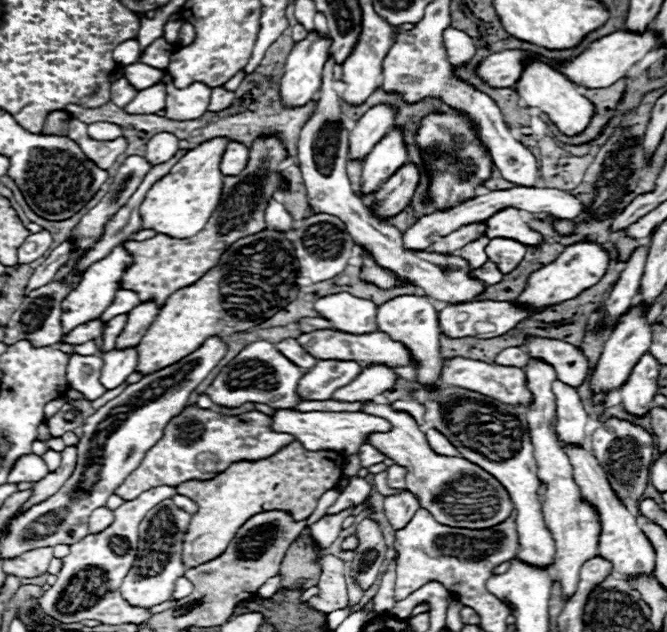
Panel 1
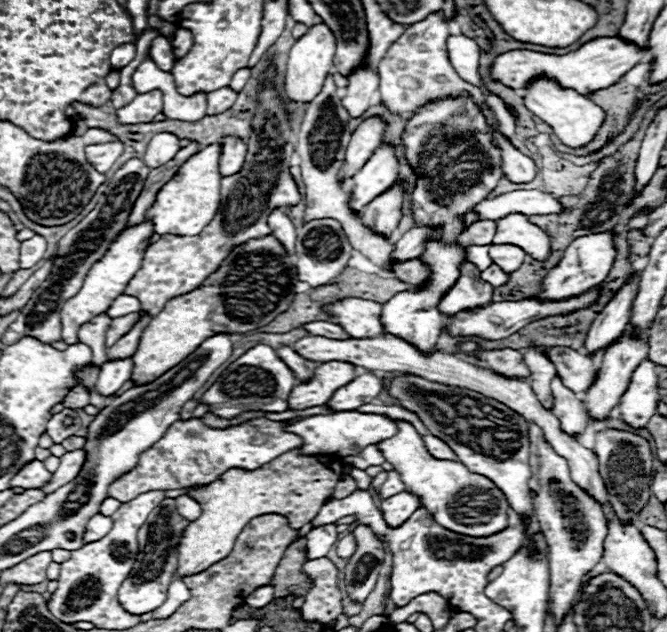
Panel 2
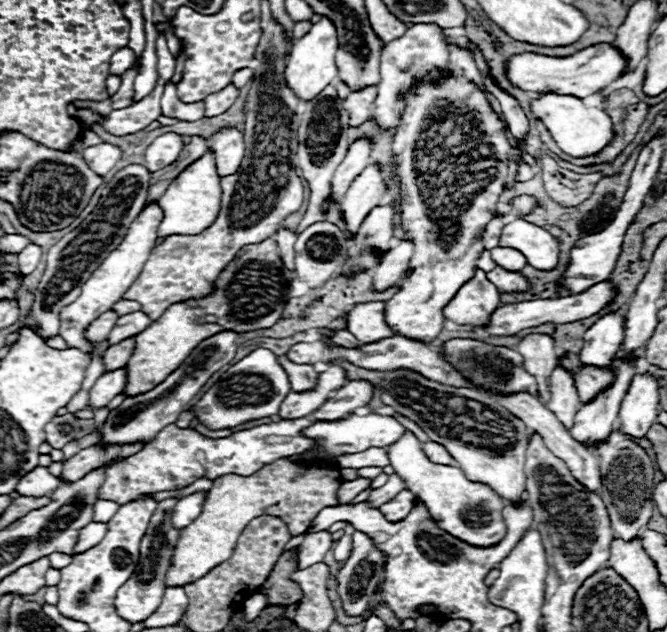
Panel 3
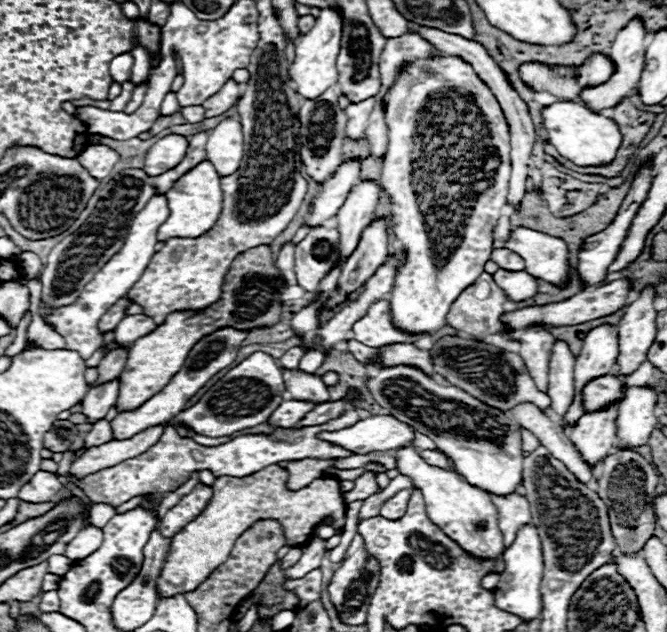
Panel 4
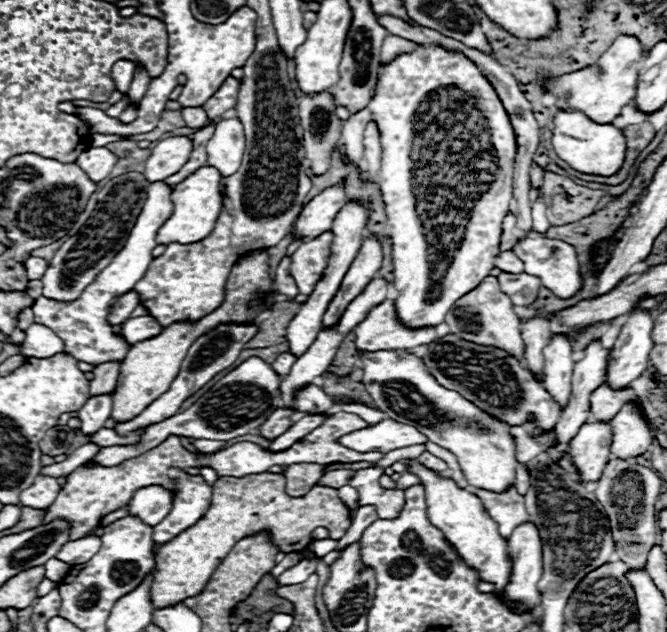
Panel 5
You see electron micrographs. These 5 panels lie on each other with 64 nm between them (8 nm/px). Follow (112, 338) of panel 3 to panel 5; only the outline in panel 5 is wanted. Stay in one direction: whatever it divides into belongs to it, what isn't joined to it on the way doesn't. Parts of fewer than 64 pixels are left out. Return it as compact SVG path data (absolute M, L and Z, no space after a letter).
M138 316L138 318L128 318L120 326L120 336L128 340L128 344L136 344L140 340L148 340L152 336L160 334L160 324L152 320L152 316Z

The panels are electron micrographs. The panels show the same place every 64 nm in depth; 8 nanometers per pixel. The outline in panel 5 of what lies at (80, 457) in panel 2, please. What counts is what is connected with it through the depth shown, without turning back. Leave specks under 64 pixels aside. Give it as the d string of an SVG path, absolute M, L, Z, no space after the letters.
M252 356L252 358L244 360L238 368L228 372L222 380L218 380L188 410L184 410L184 412L160 422L160 424L148 426L144 430L144 434L140 436L138 444L100 448L100 452L88 462L100 464L100 466L116 466L128 458L136 458L136 456L144 454L150 448L156 448L170 434L190 436L190 438L206 438L206 440L232 440L236 436L242 436L242 434L256 430L282 404L284 402L282 402L282 392L280 392L280 376L274 372L274 368L268 362L264 362L258 356Z

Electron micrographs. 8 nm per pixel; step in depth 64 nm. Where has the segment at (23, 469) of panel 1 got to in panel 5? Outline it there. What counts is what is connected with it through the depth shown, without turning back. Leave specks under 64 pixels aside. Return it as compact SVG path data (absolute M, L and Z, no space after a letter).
M36 476L32 488L26 488L26 492L20 492L20 504L32 506L32 508L48 508L54 498L60 492L60 484L52 476Z

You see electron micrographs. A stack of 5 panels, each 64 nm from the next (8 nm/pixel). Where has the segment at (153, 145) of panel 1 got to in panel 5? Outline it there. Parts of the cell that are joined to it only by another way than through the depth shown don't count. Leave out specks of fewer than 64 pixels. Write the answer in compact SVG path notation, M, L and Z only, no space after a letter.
M170 136L160 140L146 160L144 170L146 180L156 182L164 180L166 176L172 176L188 162L190 152L192 152L192 140L186 136Z

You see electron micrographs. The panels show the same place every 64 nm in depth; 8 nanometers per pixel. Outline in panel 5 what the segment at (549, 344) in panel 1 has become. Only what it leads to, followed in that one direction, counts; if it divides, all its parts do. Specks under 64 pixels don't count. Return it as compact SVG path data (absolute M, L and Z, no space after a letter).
M604 382L590 396L590 416L594 420L612 420L616 416L616 412L622 408L622 404L626 404L628 400L634 400L634 398L636 398L636 394L632 388L614 390L612 386L608 386Z

